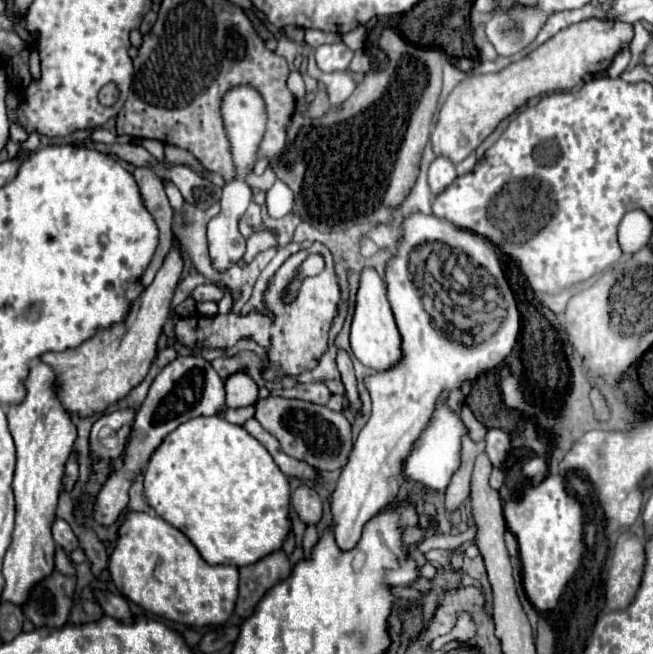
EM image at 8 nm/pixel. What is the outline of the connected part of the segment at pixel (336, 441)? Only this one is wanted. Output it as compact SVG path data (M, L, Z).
M267 396L255 402L255 418L269 434L279 440L283 452L289 456L303 456L303 460L315 468L337 470L343 468L349 460L353 448L351 424L341 412L333 412L327 406L319 406L307 400Z

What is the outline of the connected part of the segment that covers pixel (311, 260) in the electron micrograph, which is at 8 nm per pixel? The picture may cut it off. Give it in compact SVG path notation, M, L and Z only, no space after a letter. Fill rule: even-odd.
M311 254L311 256L303 262L303 268L301 268L301 272L299 272L299 280L301 280L301 276L315 274L315 272L319 272L321 268L323 268L323 258L321 258L319 254Z

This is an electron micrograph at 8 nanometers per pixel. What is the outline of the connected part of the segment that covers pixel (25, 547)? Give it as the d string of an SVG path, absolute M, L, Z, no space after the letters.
M35 360L31 364L29 378L25 380L25 388L25 400L11 406L7 412L9 430L17 448L17 466L13 477L17 514L13 542L3 560L3 576L7 582L3 590L3 600L17 606L23 606L23 596L27 596L27 588L31 588L31 584L35 584L39 576L47 576L47 572L55 568L55 542L51 536L51 520L55 518L57 498L63 488L65 462L77 438L77 428L71 420L71 414L57 398L57 374L49 364Z

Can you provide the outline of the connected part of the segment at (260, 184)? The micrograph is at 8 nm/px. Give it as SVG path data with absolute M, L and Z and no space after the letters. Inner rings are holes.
M267 168L265 174L261 174L261 176L255 176L255 174L251 172L251 176L247 178L247 182L249 182L253 188L269 190L269 188L273 186L273 182L275 182L275 172L271 172L271 168Z

